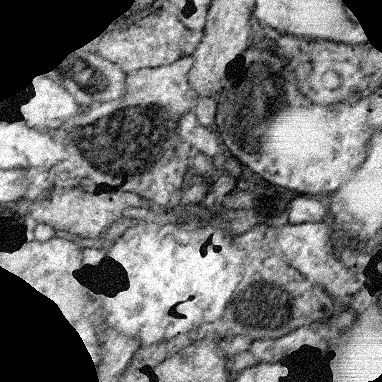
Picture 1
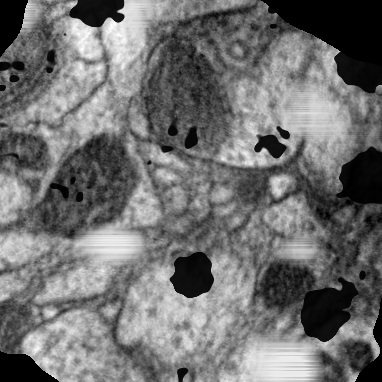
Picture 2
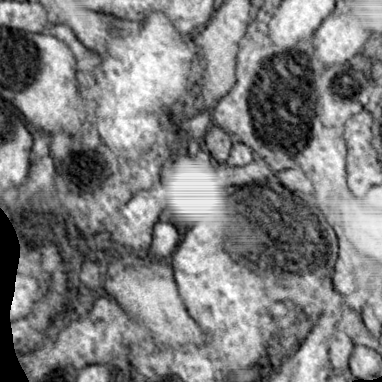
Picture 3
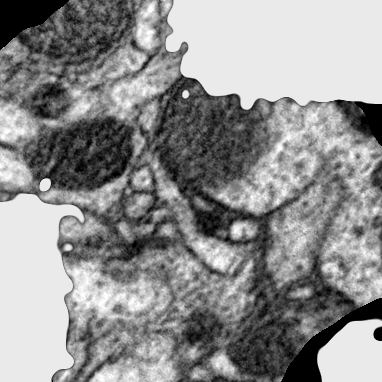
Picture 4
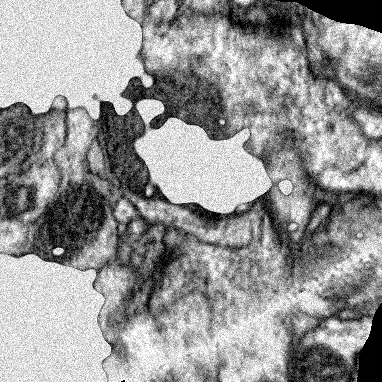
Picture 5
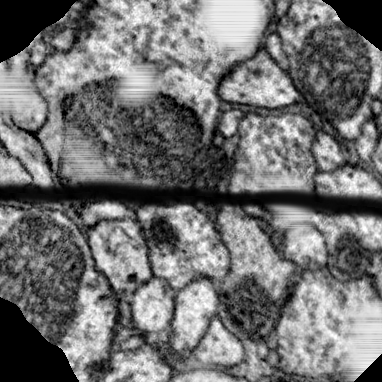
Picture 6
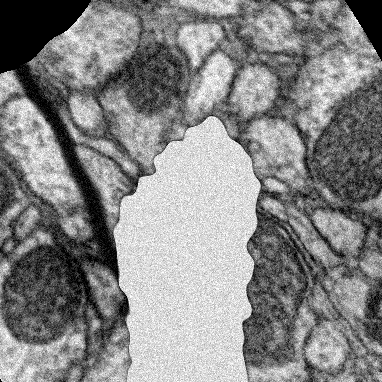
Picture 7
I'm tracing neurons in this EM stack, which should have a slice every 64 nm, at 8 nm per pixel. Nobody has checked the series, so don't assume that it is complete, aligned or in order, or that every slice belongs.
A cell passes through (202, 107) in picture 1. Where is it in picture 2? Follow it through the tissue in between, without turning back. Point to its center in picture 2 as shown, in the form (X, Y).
(138, 122)

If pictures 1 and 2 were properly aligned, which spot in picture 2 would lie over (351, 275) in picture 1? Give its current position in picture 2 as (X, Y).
(344, 226)

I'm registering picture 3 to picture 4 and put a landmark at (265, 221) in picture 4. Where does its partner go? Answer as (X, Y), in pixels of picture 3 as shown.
(166, 259)

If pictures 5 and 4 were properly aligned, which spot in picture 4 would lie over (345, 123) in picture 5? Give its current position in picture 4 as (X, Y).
(375, 238)

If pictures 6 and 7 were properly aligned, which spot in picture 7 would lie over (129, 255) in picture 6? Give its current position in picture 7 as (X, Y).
(269, 142)

